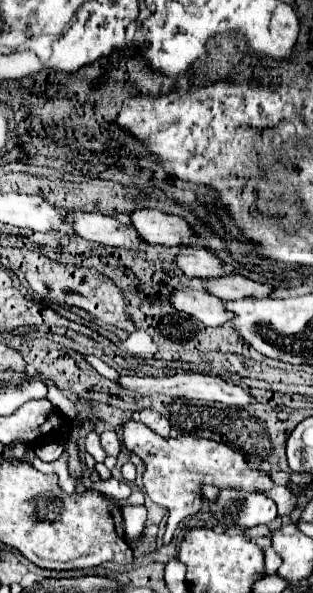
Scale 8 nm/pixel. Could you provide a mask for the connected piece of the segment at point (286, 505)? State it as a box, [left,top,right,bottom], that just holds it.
[124,420,296,544]

